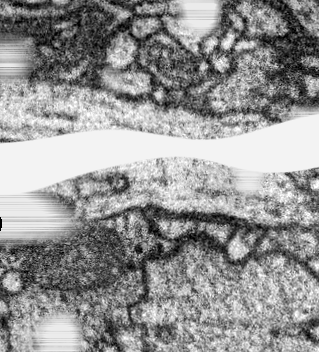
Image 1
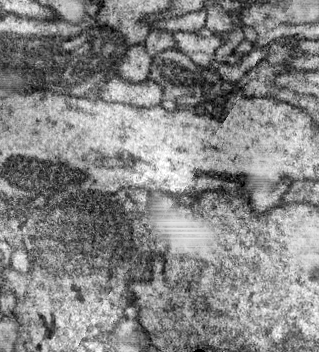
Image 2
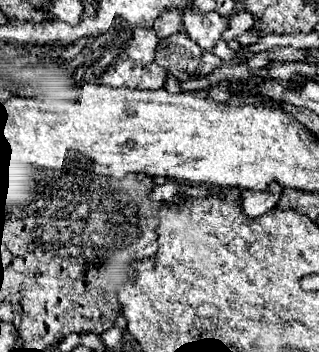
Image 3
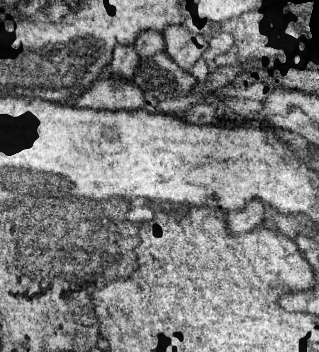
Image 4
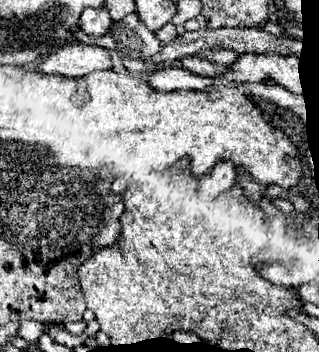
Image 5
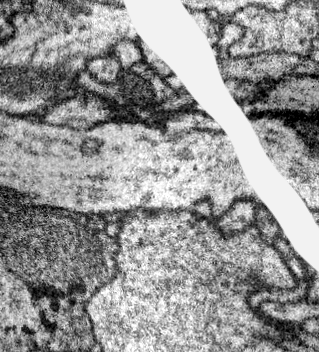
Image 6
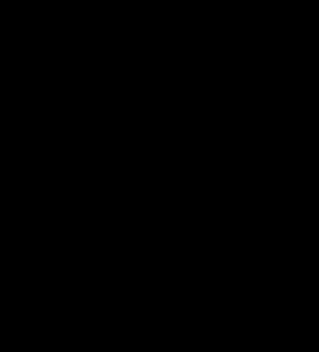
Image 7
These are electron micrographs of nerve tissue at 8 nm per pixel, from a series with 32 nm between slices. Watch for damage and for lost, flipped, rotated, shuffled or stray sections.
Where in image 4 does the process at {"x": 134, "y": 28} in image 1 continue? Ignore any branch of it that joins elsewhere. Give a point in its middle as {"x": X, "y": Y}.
{"x": 150, "y": 42}

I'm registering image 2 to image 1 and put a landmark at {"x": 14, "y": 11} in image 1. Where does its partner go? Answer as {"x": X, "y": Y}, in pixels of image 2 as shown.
{"x": 27, "y": 27}

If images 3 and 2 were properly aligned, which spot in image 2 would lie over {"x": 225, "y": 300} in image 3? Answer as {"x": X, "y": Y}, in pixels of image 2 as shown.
{"x": 233, "y": 291}

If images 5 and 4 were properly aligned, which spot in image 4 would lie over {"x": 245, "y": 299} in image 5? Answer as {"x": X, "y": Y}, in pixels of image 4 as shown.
{"x": 259, "y": 327}

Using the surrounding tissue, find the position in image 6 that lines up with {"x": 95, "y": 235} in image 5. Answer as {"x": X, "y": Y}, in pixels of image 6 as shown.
{"x": 98, "y": 271}

